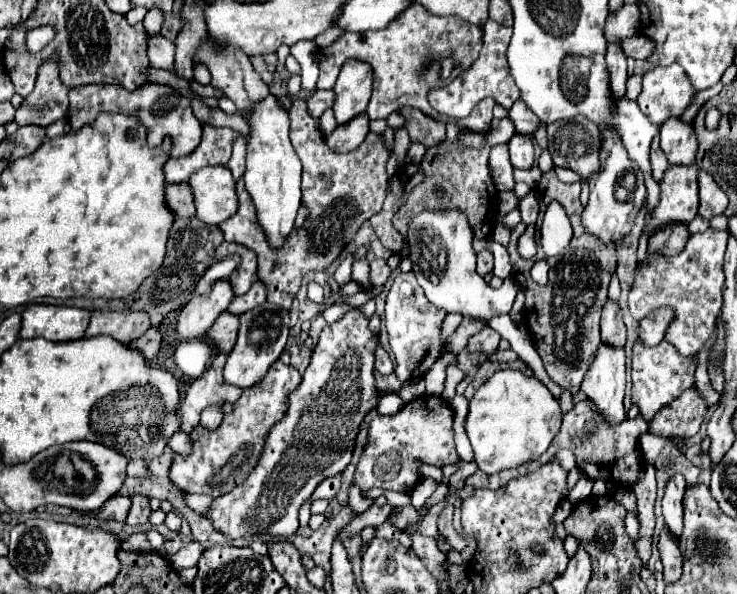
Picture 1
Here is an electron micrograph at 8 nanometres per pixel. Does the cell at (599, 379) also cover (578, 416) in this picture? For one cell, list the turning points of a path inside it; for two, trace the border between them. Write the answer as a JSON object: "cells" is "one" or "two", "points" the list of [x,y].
{"cells":"two","points":[[587,397],[595,405],[595,409],[602,413],[603,417],[611,425],[618,425],[627,418]]}

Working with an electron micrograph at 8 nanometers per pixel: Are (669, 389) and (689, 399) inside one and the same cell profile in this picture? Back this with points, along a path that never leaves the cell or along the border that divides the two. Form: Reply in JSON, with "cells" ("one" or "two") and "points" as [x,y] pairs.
{"cells":"two","points":[[649,421],[652,421],[654,416],[664,406],[670,405],[670,402],[675,401],[684,390],[690,389],[695,385]]}

